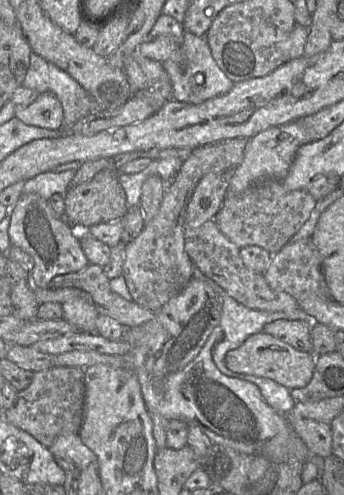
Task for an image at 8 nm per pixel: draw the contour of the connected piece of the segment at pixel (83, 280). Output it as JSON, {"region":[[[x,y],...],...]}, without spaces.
{"region":[[[88,264],[84,269],[56,276],[46,288],[34,287],[34,293],[39,304],[58,302],[60,304],[77,297],[88,299],[99,314],[112,317],[125,328],[139,326],[154,318],[156,311],[145,308],[133,300],[126,300],[115,293],[110,287],[110,279],[99,265]]]}

